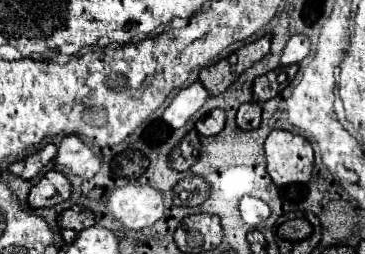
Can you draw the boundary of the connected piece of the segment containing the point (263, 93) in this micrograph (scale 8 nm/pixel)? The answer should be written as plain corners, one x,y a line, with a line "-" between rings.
271,71
271,73
265,73
255,79
253,99
257,99
257,103
263,103
263,101
269,101
271,97
275,97
279,91
281,91
281,85
277,83
275,71

